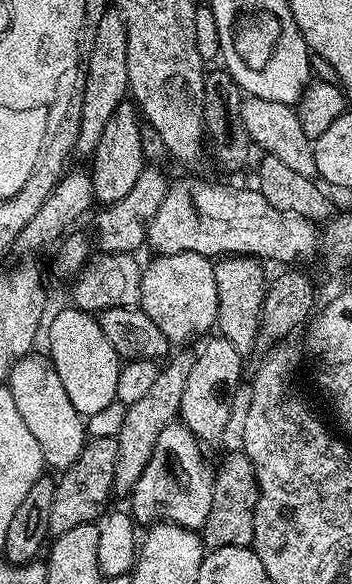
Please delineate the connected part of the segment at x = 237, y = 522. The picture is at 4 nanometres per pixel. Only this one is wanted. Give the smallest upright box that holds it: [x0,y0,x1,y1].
[199,448,259,550]

